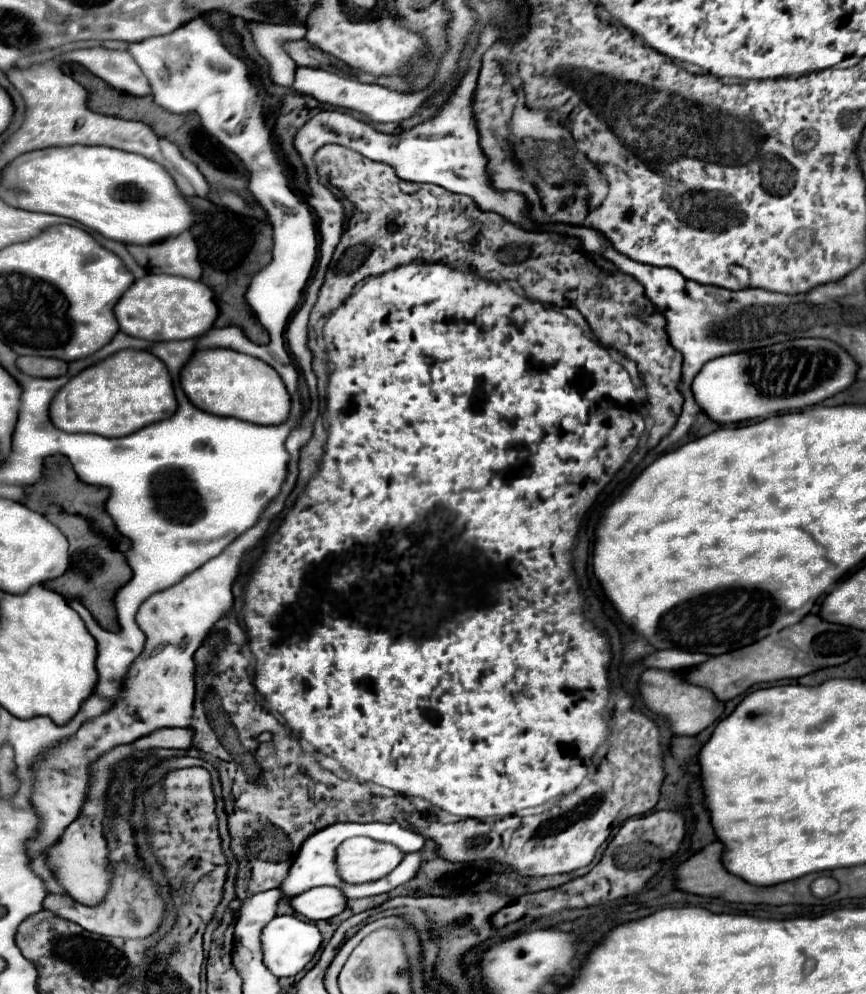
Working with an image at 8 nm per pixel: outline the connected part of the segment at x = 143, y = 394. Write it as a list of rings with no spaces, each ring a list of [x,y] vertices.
[[[121,350],[73,376],[53,398],[49,416],[63,432],[91,432],[119,438],[167,420],[175,410],[177,400],[167,366],[147,350]]]

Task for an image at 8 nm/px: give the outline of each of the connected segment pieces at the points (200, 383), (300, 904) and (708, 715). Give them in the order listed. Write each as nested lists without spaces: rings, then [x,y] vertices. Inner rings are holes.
[[[227,348],[197,350],[189,366],[181,372],[181,386],[197,408],[215,416],[231,416],[259,426],[277,426],[283,424],[291,412],[291,396],[279,372],[259,358]]]
[[[321,886],[291,898],[291,906],[307,920],[327,920],[347,908],[347,898],[339,888]]]
[[[645,670],[641,674],[641,696],[647,708],[651,708],[657,714],[663,714],[671,722],[671,730],[677,736],[695,736],[707,726],[715,724],[725,712],[725,704],[717,700],[713,692],[709,692],[705,686],[689,684],[685,674],[679,670]]]

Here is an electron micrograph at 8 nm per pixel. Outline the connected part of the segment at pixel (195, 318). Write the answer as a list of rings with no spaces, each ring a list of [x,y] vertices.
[[[147,274],[135,280],[133,288],[129,288],[129,292],[125,292],[125,296],[117,302],[115,316],[119,320],[121,332],[151,342],[167,342],[203,336],[215,326],[219,308],[213,300],[213,290],[199,280]]]

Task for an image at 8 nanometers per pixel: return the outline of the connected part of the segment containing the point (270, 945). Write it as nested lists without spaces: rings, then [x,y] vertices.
[[[275,916],[267,924],[267,928],[261,932],[261,942],[263,942],[263,952],[265,952],[263,956],[265,966],[269,966],[269,970],[277,978],[283,978],[283,976],[299,974],[311,962],[311,958],[315,956],[315,952],[319,950],[323,942],[323,936],[315,924],[299,920],[297,916]]]

